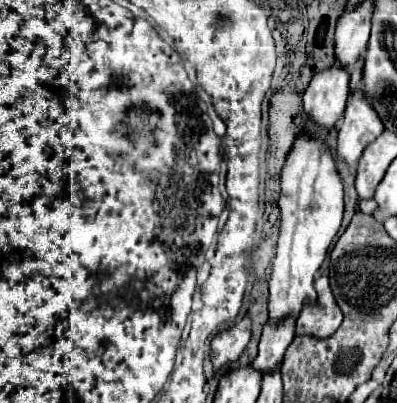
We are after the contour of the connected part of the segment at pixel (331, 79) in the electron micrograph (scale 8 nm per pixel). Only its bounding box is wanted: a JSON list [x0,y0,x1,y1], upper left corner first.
[303,66,349,132]

